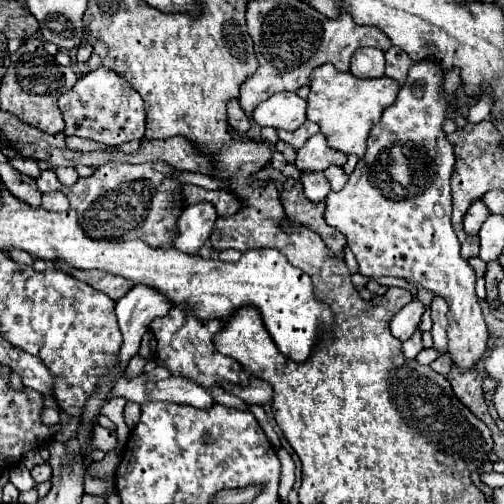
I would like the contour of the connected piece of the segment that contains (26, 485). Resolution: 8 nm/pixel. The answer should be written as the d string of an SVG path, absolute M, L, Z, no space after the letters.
M19 462L13 470L11 470L11 478L9 482L17 488L17 490L31 490L35 484L33 484L33 478L29 476L29 470Z

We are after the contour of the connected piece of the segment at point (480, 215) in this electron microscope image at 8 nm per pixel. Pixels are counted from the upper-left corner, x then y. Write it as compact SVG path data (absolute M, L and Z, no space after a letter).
M477 200L477 202L467 210L467 214L465 214L465 218L463 218L465 230L467 230L469 234L477 234L479 228L483 226L483 222L487 220L487 216L489 216L489 208L485 206L485 202Z

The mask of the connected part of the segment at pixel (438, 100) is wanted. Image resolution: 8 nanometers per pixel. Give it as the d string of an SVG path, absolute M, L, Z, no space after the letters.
M413 62L395 104L385 108L379 124L371 128L367 152L349 182L339 192L329 192L325 222L345 236L357 258L359 274L405 278L447 300L447 352L453 364L467 372L485 354L489 334L475 294L475 272L461 258L451 224L449 178L455 156L441 128L449 106L443 96L443 80L437 62Z

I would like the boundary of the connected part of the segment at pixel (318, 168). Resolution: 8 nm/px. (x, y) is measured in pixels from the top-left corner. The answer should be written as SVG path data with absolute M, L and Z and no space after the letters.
M315 134L311 136L301 150L297 150L297 162L295 166L299 170L309 172L323 172L327 166L343 166L347 162L347 156L341 152L333 152L333 148L327 146L325 136Z

